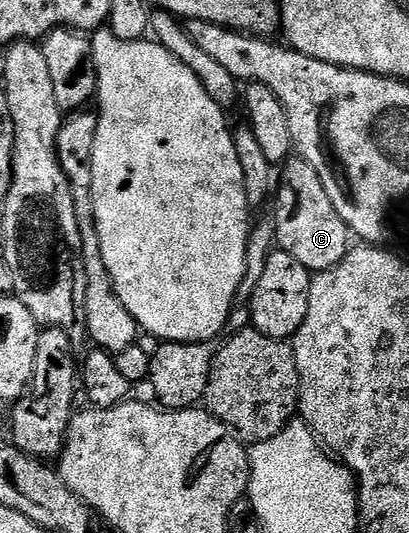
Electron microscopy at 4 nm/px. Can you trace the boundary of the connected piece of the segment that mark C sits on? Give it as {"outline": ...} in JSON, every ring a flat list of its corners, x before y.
{"outline":[[292,156,282,163,283,175,278,175,277,185,273,190,275,196,275,232,273,242,297,264,301,264,308,272,318,272,333,268,346,256,349,249,349,231,337,216,335,209,329,204,325,190,317,172,308,162,298,156]]}

